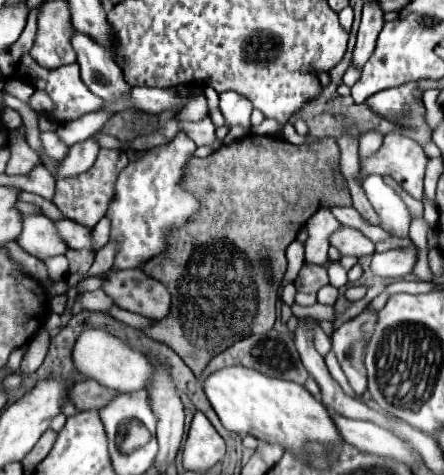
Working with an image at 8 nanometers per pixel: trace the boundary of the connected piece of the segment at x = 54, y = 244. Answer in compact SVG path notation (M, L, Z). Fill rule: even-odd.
M23 215L23 231L17 243L33 257L45 261L69 251L67 243L57 233L55 223L45 215Z

